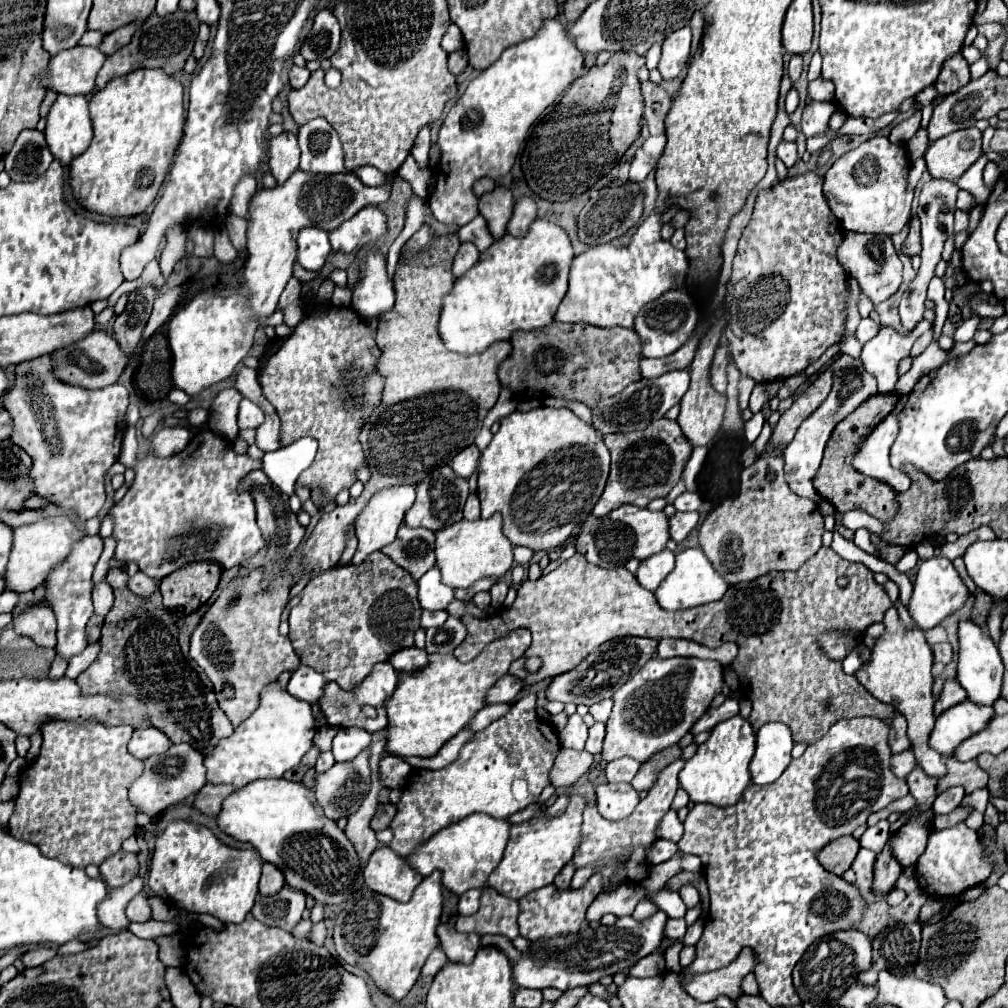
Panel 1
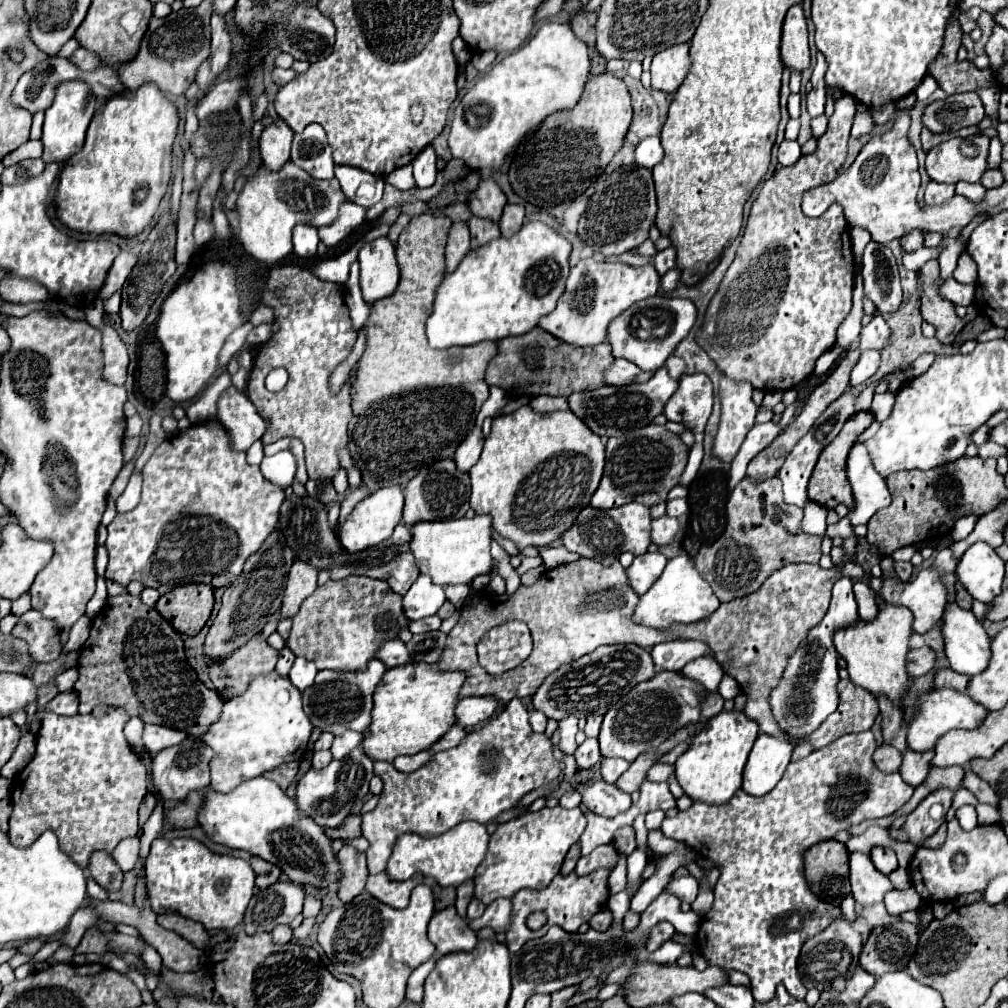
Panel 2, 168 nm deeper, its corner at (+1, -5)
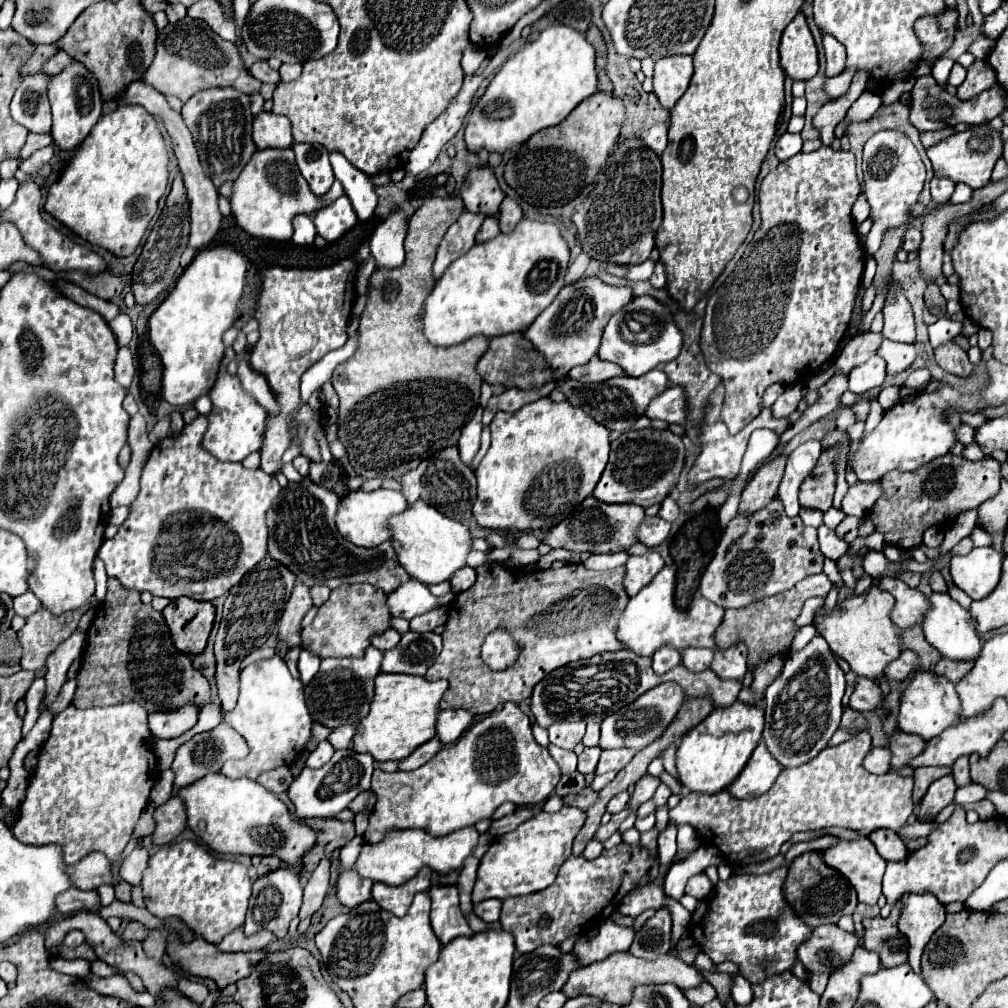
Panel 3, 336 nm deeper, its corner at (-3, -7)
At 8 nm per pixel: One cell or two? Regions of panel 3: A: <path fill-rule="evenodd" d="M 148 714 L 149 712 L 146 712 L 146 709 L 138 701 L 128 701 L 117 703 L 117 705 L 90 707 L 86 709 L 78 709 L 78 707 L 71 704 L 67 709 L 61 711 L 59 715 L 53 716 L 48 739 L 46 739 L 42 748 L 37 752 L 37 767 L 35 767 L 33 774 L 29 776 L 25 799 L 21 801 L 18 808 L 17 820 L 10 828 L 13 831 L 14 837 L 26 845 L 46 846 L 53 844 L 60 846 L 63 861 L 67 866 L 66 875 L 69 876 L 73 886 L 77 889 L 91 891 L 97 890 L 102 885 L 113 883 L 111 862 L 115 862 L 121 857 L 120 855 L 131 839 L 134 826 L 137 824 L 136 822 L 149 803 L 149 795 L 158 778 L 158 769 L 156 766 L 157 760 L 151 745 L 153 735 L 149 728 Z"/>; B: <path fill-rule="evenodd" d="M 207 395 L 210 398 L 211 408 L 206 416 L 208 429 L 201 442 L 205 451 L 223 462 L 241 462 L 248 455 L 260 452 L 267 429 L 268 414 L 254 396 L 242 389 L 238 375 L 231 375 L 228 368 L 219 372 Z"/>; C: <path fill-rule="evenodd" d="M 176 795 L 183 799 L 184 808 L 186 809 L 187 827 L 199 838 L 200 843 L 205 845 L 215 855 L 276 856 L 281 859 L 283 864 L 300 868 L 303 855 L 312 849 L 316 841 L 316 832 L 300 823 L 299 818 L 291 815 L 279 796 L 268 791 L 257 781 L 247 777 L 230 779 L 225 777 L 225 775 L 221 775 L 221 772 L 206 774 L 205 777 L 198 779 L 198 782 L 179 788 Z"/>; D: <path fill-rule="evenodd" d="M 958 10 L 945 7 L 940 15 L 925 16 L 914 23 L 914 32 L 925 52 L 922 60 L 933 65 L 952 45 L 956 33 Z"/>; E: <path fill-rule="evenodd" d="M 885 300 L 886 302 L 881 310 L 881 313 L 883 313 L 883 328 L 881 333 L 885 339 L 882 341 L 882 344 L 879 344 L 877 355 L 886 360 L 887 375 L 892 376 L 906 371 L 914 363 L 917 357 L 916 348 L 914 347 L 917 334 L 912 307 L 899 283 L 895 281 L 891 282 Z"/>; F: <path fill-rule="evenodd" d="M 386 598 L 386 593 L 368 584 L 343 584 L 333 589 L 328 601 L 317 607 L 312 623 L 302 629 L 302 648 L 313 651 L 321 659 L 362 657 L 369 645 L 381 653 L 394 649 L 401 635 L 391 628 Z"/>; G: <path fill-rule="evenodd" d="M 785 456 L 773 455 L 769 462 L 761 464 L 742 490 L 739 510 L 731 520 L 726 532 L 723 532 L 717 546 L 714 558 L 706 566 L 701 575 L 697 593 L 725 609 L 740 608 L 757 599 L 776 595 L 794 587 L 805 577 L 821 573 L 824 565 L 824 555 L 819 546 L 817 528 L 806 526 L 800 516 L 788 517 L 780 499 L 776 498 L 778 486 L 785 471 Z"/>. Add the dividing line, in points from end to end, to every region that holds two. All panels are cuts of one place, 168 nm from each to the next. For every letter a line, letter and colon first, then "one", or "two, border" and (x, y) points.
A: two, border (111, 861), (101, 852), (92, 851), (67, 866)
B: one
C: one
D: one
E: two, border (885, 339), (899, 342), (913, 344)
F: two, border (390, 628), (386, 628), (380, 634), (375, 634), (369, 640), (370, 644)
G: two, border (775, 498), (749, 516), (740, 512), (737, 513)

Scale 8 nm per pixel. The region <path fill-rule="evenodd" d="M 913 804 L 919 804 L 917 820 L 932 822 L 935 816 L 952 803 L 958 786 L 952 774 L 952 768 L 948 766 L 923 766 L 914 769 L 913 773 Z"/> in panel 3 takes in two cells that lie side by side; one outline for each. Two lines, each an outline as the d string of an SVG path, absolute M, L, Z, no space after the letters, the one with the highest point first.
M923 766L914 769L913 804L920 804L922 797L937 779L952 774L948 766Z
M951 774L937 779L921 799L917 820L932 822L944 807L952 803L957 790L958 786Z

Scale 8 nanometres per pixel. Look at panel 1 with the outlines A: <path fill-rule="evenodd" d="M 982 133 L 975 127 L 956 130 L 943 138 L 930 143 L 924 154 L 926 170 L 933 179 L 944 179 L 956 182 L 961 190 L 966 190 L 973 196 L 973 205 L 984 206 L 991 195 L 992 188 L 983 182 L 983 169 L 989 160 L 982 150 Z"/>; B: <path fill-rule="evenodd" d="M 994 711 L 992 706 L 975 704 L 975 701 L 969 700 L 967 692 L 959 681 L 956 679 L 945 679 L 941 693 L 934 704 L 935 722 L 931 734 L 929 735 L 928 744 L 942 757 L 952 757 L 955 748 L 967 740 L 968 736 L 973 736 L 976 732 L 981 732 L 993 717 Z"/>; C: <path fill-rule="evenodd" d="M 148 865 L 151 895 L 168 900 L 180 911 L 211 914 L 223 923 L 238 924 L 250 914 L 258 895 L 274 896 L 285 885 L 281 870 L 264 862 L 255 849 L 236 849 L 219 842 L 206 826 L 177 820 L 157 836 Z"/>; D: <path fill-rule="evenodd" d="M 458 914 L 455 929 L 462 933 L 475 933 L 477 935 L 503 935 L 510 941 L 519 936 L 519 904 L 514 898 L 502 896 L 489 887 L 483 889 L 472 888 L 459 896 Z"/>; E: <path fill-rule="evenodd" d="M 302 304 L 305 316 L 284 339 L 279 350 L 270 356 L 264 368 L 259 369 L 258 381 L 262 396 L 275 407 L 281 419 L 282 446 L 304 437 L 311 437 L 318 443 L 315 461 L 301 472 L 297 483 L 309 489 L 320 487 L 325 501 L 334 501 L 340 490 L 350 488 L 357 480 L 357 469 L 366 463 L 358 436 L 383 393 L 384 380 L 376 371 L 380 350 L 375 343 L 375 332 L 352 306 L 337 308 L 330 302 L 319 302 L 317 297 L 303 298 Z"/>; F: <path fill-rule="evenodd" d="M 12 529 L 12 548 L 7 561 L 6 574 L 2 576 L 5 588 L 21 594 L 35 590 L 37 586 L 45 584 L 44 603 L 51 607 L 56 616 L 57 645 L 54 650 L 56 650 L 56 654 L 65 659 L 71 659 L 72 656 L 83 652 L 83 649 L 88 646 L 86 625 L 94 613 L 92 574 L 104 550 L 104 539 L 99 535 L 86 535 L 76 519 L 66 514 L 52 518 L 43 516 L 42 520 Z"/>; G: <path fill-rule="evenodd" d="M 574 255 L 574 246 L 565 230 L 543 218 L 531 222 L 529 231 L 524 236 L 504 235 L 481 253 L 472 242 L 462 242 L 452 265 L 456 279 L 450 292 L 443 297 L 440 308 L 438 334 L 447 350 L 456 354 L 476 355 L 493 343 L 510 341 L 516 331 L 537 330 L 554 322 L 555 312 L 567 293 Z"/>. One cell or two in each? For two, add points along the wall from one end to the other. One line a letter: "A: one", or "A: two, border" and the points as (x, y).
A: two, border (983, 155), (969, 167), (956, 181)
B: two, border (967, 697), (951, 705), (935, 717)
C: two, border (262, 861), (260, 878), (257, 885), (258, 894)
D: two, border (482, 889), (476, 912), (459, 915)
E: one
F: two, border (84, 533), (70, 546), (64, 558), (47, 574), (44, 583)
G: two, border (480, 253), (474, 263), (456, 277)

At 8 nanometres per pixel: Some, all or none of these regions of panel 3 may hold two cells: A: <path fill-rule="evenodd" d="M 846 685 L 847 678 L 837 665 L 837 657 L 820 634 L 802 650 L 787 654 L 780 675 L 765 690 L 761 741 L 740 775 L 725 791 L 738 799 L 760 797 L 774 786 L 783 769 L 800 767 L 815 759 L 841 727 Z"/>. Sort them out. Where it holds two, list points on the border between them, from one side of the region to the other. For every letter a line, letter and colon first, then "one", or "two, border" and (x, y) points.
A: two, border (761, 740), (770, 754), (783, 768)

